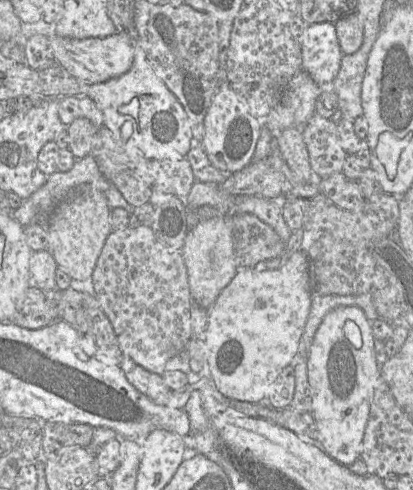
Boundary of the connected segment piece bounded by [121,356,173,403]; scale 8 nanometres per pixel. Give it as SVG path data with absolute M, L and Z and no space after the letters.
M123 356L121 367L128 382L139 392L156 403L168 401L168 391L173 390L164 383L162 375L146 370L128 356Z

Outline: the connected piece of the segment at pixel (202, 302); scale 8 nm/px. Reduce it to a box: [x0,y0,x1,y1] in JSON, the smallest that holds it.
[181,215,239,310]

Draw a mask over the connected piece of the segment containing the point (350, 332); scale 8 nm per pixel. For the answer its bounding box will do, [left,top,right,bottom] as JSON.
[307,306,381,467]

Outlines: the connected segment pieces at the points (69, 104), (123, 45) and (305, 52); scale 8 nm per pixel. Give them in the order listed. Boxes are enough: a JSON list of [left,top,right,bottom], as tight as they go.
[[58,95,103,128],[49,33,135,83],[301,24,343,87]]

